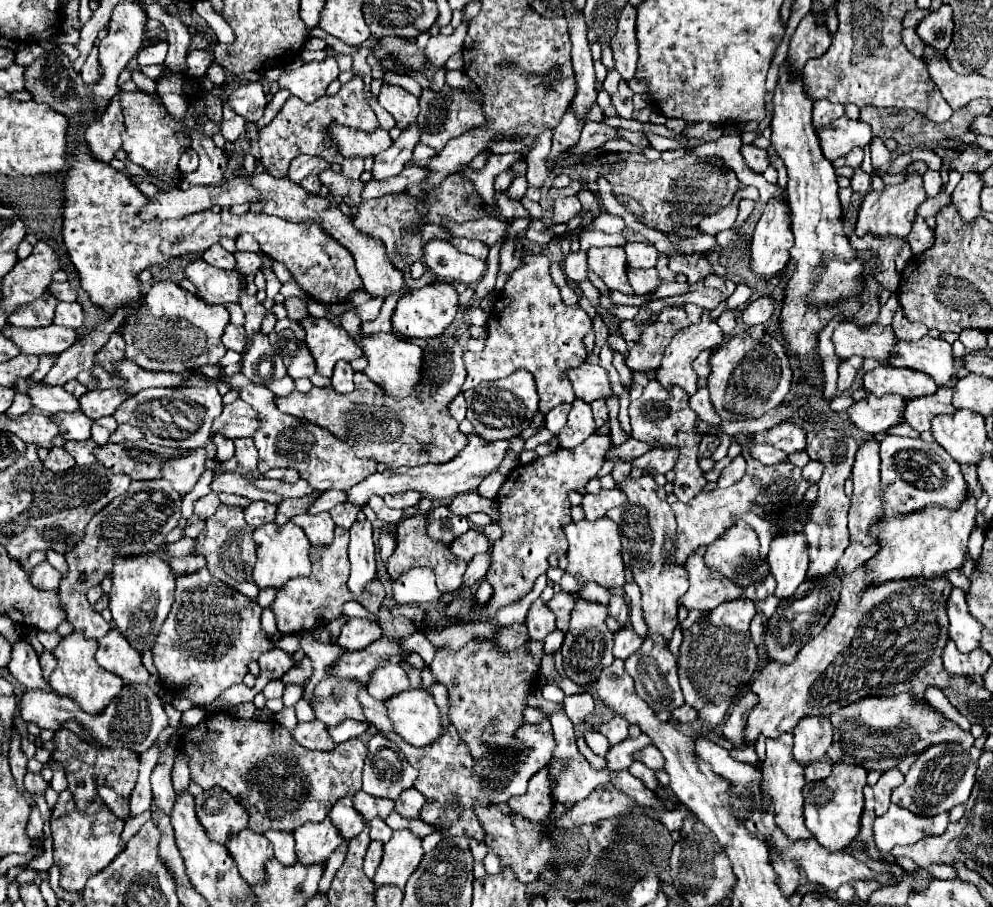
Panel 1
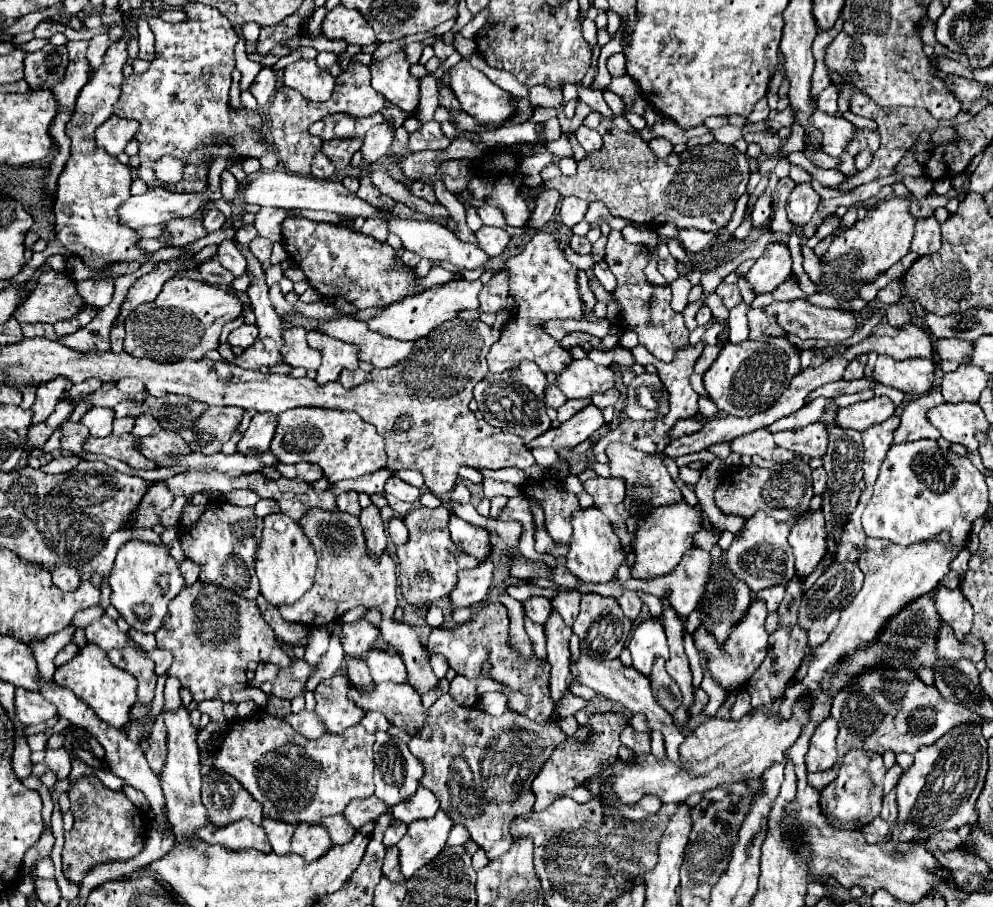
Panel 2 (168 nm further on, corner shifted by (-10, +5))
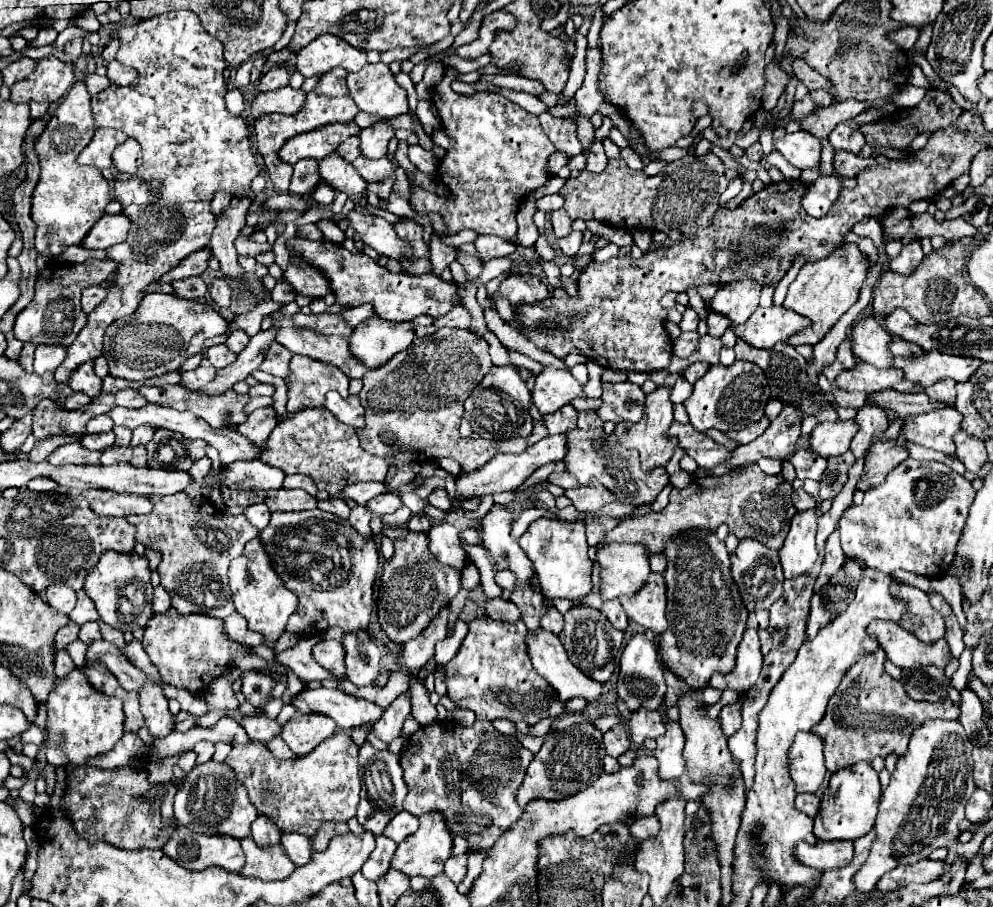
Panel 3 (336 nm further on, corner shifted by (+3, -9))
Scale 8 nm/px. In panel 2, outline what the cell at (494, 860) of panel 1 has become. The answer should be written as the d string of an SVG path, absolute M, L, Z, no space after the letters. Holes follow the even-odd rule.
M447 692L441 694L437 702L429 708L429 720L425 722L425 728L409 740L409 750L425 766L421 786L429 788L441 802L441 810L449 814L455 824L465 826L471 838L485 850L489 860L495 860L501 858L513 844L513 838L509 834L509 822L513 820L513 816L531 812L533 808L533 792L529 786L533 782L533 776L537 776L545 760L559 744L565 742L565 738L567 734L559 728L555 718L537 724L527 716L521 716L519 712L491 716L479 708L459 706L455 698Z

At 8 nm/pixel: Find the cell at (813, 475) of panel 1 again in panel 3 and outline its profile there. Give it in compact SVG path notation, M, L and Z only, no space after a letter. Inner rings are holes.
M792 490L792 504L798 510L806 510L806 508L816 508L816 500L806 492L806 490Z

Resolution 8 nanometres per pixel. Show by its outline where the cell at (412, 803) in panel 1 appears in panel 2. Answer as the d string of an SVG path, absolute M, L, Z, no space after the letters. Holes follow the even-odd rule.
M419 786L417 792L409 798L403 800L397 806L391 806L391 814L397 820L403 820L405 824L411 824L415 820L423 820L423 818L433 818L433 814L439 810L439 804L433 796L431 790Z

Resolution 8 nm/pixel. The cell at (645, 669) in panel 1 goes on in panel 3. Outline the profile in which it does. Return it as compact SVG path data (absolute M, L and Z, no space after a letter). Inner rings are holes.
M638 710L628 720L628 732L630 732L630 740L636 746L642 746L642 742L646 738L654 738L654 740L660 738L666 732L662 714L658 710L654 710L654 712L650 712L650 710Z

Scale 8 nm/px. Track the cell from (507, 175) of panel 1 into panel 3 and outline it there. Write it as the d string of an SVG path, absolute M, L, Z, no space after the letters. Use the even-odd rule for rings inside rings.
M592 142L586 154L586 170L590 172L602 172L608 164L608 158L604 154L604 148L600 142Z

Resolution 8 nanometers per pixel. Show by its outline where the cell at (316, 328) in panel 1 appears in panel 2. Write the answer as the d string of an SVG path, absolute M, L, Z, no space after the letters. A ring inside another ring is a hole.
M309 330L307 340L311 348L317 348L323 352L323 362L317 370L317 382L327 384L339 378L343 368L357 370L359 366L359 348L355 344L341 342L337 338L329 338L321 330Z

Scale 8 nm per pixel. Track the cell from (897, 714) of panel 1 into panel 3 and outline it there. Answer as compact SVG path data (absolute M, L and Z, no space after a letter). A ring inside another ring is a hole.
M876 650L864 654L842 678L834 696L828 702L824 718L812 728L816 736L824 742L824 758L828 772L838 772L840 768L850 768L856 762L872 762L876 756L886 758L888 754L904 754L908 738L920 722L930 718L958 720L960 708L950 698L936 704L916 702L904 694L898 680L884 672L884 652Z

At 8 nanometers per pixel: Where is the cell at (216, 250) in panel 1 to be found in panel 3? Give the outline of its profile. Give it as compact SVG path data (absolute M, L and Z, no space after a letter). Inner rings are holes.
M216 278L210 286L210 298L214 300L216 308L218 310L228 310L230 308L230 296L232 296L232 290L228 286L228 282L224 282L222 278Z

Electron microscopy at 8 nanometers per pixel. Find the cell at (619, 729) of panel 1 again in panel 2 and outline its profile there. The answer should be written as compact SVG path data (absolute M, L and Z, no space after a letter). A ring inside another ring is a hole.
M605 712L605 714L595 714L589 718L589 724L581 726L579 732L571 738L565 740L565 744L559 744L553 752L553 756L543 764L541 772L537 774L537 778L533 780L533 794L535 794L535 806L533 810L545 810L549 804L553 804L559 794L565 794L573 788L577 788L583 780L587 780L589 776L593 776L599 770L601 760L613 764L617 760L617 752L621 748L621 740L619 734L623 732L623 728L627 726L627 718L623 714L615 714L615 712Z

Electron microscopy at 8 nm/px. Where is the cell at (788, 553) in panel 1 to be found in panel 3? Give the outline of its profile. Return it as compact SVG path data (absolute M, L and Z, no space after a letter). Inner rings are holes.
M816 510L796 512L790 520L790 532L780 550L780 562L786 578L808 574L814 566L816 552Z

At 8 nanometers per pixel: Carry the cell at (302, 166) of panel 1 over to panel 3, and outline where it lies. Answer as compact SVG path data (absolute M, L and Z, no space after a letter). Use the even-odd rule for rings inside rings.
M358 136L346 138L346 142L342 142L336 152L344 154L344 158L348 158L352 162L356 156L360 156L360 140L358 140Z

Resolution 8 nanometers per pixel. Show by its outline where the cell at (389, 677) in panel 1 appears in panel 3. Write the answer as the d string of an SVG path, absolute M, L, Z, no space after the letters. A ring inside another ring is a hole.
M366 630L346 632L342 638L346 678L356 686L372 686L380 674L380 650Z

